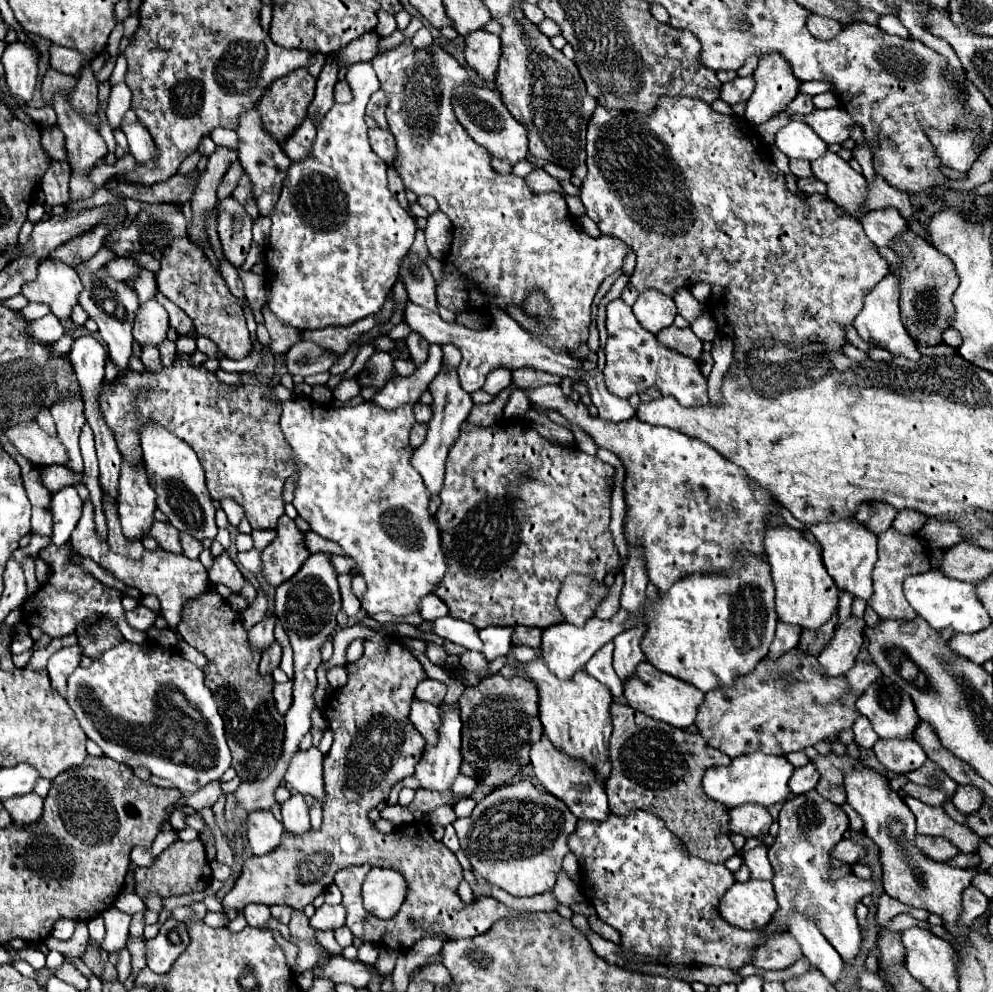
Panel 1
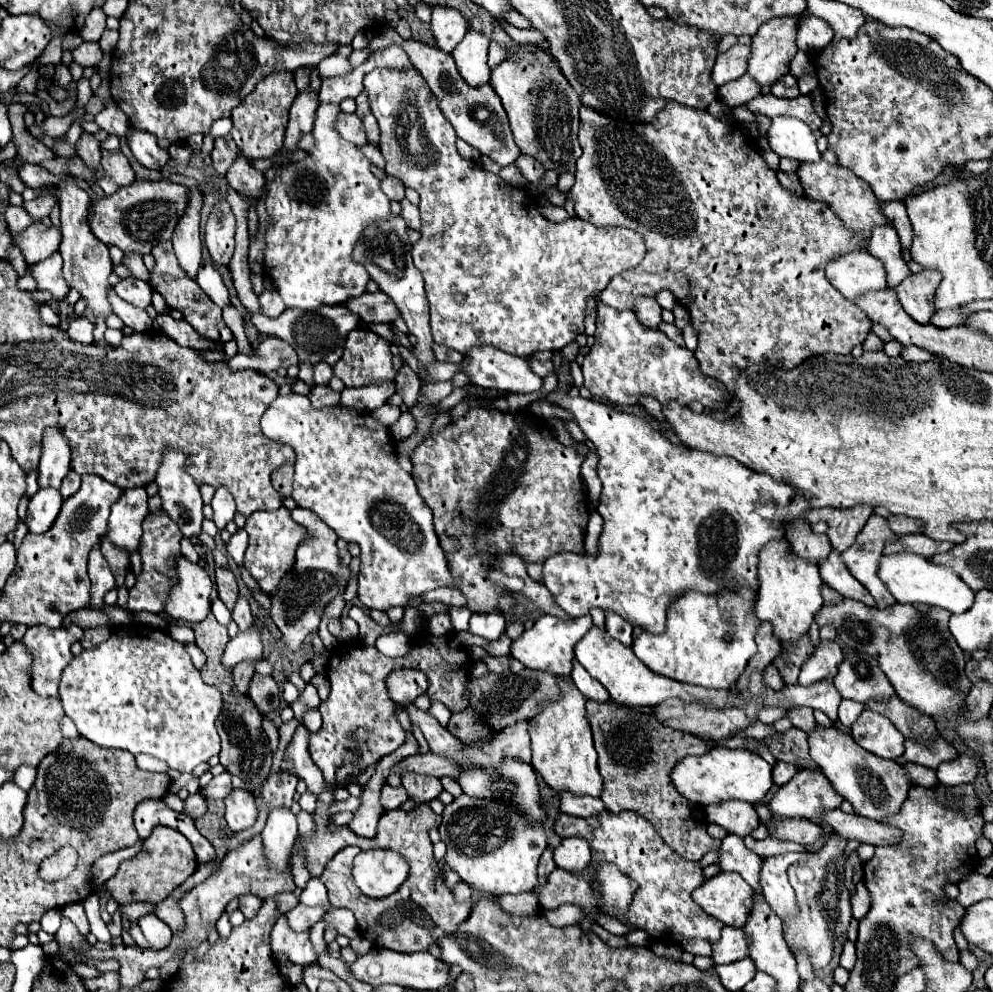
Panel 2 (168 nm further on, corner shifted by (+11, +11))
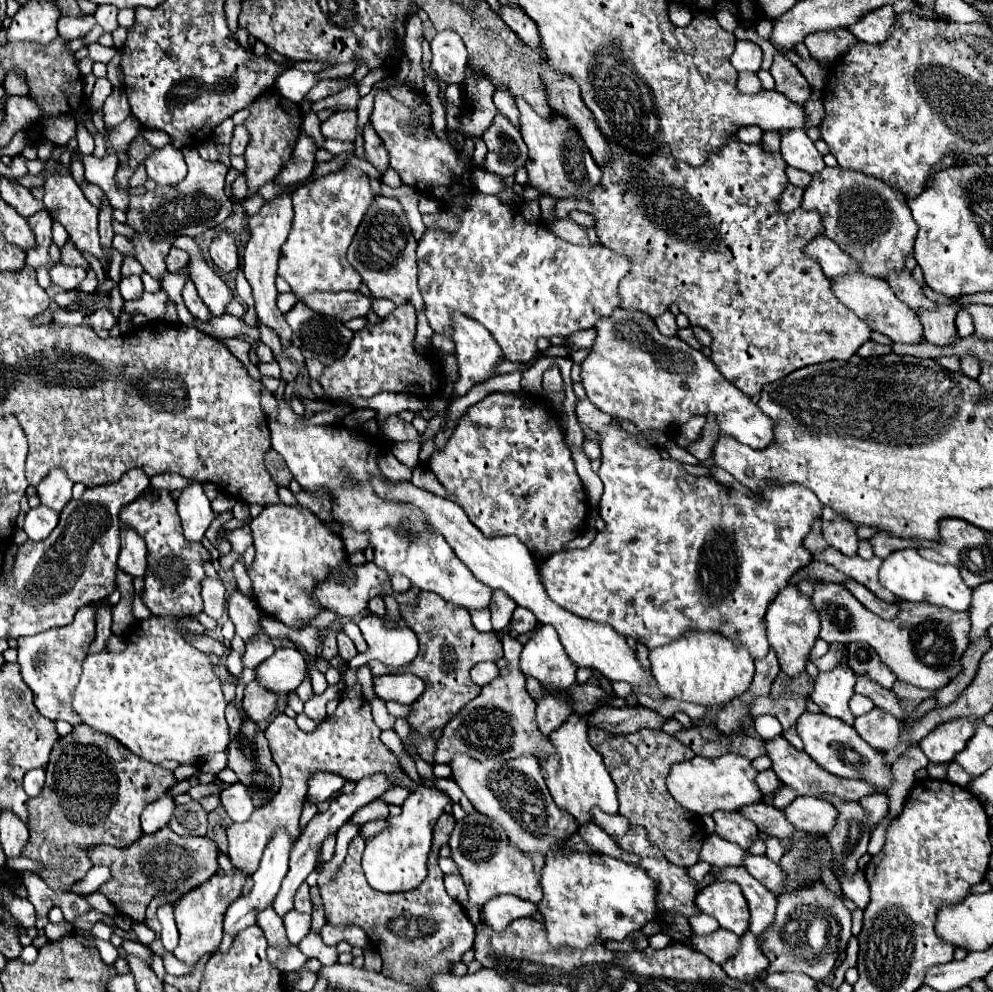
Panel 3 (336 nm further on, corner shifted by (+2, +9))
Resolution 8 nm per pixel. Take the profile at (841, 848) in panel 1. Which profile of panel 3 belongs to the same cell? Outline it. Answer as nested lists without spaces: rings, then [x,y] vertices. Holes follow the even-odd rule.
[[[754,803],[740,811],[744,815],[748,815],[748,819],[754,821],[756,827],[770,837],[794,839],[794,835],[796,835],[796,827],[792,827],[792,823],[788,823],[788,819],[784,819],[782,811],[778,811],[776,807],[772,807],[768,803]]]

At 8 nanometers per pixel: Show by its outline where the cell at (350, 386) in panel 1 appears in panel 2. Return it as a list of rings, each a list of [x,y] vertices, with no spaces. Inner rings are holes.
[[[321,361],[321,363],[313,365],[313,383],[315,385],[327,385],[331,377],[333,377],[333,373],[331,373],[331,367],[327,363]]]

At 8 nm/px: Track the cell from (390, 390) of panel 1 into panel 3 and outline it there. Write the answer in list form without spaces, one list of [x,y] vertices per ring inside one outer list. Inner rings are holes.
[[[376,299],[374,303],[376,303],[376,305],[374,305],[374,313],[376,313],[378,317],[382,317],[382,319],[396,311],[396,303],[392,303],[392,301],[388,301],[388,299]]]

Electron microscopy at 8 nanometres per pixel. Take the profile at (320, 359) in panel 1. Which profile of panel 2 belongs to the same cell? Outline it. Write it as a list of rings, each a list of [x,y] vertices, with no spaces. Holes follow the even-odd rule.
[[[267,337],[265,341],[261,341],[257,347],[253,347],[251,355],[239,351],[233,359],[229,359],[231,369],[255,369],[261,373],[275,371],[279,369],[279,365],[285,369],[289,365],[297,365],[297,355],[291,345],[277,337]]]

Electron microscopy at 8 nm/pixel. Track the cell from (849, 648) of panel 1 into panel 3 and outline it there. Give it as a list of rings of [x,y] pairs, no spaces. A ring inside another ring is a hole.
[[[840,663],[832,671],[818,673],[810,699],[822,709],[822,713],[838,717],[844,723],[852,725],[854,717],[848,709],[848,701],[854,695],[854,685],[856,685],[854,671],[848,665]]]

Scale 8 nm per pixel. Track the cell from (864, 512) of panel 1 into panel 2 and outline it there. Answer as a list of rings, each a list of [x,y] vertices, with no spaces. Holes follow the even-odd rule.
[[[857,505],[853,509],[823,507],[823,509],[811,509],[805,519],[809,523],[825,521],[829,525],[827,537],[831,541],[831,547],[837,551],[843,551],[853,545],[857,533],[863,529],[871,513],[873,513],[873,507],[869,505]]]

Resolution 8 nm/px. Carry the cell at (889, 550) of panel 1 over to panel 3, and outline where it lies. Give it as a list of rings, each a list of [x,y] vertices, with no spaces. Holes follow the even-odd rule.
[[[828,547],[826,551],[820,553],[818,561],[824,561],[828,565],[834,565],[838,571],[846,573],[850,579],[854,579],[854,581],[862,583],[864,587],[868,587],[882,601],[896,603],[896,597],[886,587],[880,587],[880,581],[878,581],[878,569],[882,565],[882,559],[880,557],[872,557],[872,559],[862,559],[858,555],[846,557],[840,551],[836,551],[834,547]]]

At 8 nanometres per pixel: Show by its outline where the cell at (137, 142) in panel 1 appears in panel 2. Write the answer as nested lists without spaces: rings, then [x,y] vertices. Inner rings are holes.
[[[133,129],[133,135],[129,139],[129,149],[135,155],[135,159],[147,169],[163,171],[171,159],[165,149],[159,149],[157,137],[153,133],[139,131],[139,129]]]

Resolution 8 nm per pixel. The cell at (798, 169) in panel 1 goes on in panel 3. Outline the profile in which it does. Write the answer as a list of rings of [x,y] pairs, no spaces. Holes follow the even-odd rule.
[[[786,167],[786,175],[788,175],[788,179],[790,179],[790,183],[794,183],[796,187],[806,187],[808,183],[810,183],[810,179],[812,179],[812,175],[808,175],[808,173],[804,173],[804,171],[796,171],[794,167]]]

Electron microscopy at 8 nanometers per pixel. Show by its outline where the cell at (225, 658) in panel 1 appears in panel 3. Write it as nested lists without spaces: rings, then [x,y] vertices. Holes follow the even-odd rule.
[[[246,719],[238,735],[232,739],[228,747],[228,767],[238,775],[240,783],[244,783],[250,789],[250,797],[256,807],[268,803],[280,787],[280,773],[278,773],[276,763],[272,761],[268,739],[264,731],[258,727],[258,723],[252,723],[252,719]]]

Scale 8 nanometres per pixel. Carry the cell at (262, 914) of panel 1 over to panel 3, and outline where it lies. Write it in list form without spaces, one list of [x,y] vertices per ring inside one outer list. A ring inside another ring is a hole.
[[[266,907],[264,911],[258,913],[256,925],[264,931],[264,935],[266,935],[266,939],[268,939],[270,943],[280,943],[280,941],[286,939],[284,923],[282,923],[282,919],[274,913],[272,907]]]

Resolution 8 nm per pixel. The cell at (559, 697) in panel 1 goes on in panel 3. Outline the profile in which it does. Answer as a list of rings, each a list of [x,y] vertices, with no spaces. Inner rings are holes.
[[[572,713],[556,731],[552,731],[548,741],[552,743],[554,753],[544,755],[538,761],[542,767],[544,781],[556,805],[568,811],[570,815],[574,815],[578,825],[584,825],[590,821],[590,809],[594,807],[600,807],[602,811],[616,815],[618,813],[616,785],[610,779],[610,773],[606,771],[602,757],[596,753],[596,749],[588,741],[588,715]]]

